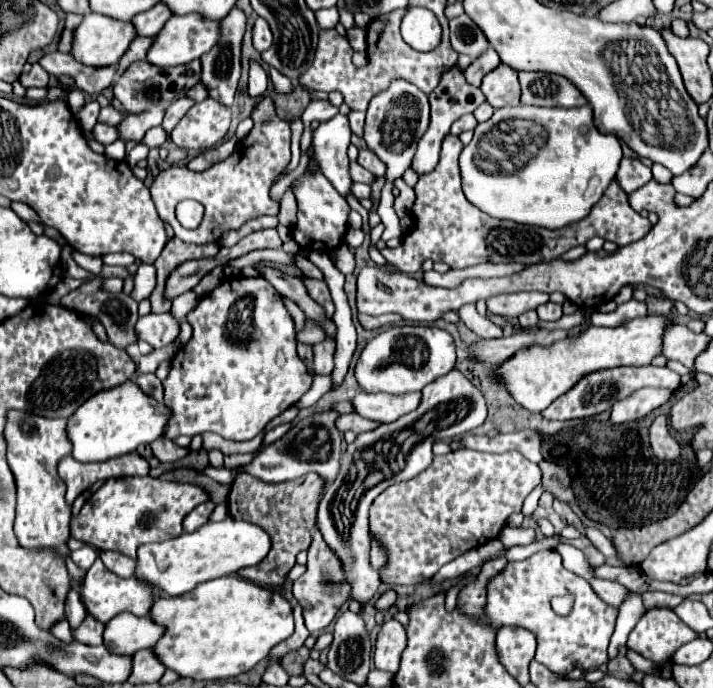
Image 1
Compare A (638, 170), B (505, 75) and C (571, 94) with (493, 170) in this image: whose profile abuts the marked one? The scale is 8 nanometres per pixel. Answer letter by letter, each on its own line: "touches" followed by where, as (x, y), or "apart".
A: touches (618, 168)
B: touches (506, 106)
C: touches (552, 106)

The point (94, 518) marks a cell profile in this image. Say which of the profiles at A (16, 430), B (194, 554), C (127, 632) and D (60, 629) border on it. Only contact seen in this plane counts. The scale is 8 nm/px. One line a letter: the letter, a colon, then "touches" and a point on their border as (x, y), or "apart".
A: touches (69, 526)
B: touches (155, 541)
C: apart
D: apart

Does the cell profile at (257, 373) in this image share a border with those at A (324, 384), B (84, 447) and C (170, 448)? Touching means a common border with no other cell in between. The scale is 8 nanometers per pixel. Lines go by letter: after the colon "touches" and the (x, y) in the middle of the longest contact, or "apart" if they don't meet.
A: touches (304, 393)
B: touches (167, 418)
C: touches (166, 438)

